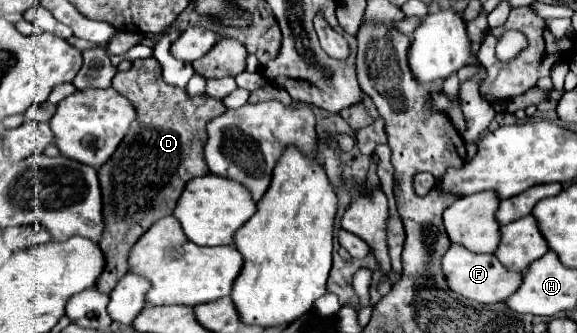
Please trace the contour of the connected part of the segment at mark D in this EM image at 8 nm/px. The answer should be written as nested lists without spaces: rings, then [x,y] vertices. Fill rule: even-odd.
[[[154,58],[134,60],[132,70],[118,72],[112,86],[134,104],[138,118],[132,122],[114,156],[98,170],[106,220],[100,246],[104,250],[106,264],[96,288],[104,294],[110,294],[116,282],[126,274],[130,246],[156,220],[172,214],[188,180],[208,174],[202,152],[206,142],[206,122],[226,110],[220,100],[208,96],[188,98],[186,90],[168,86],[162,80],[160,64]]]

